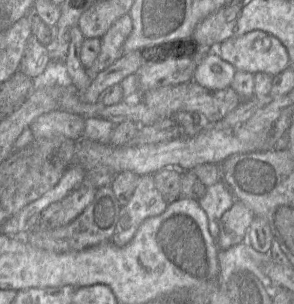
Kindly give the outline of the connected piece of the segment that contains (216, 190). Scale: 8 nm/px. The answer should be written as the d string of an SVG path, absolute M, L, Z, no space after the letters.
M223 181L206 187L205 194L198 199L198 203L206 212L208 227L212 237L217 240L220 230L220 219L236 201L234 194Z

